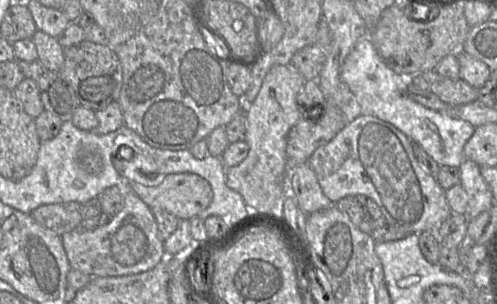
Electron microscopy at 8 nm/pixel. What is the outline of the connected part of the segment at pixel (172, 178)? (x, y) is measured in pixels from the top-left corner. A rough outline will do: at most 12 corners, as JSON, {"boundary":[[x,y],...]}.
{"boundary":[[194,173],[154,187],[127,183],[152,210],[197,217],[213,199]]}

